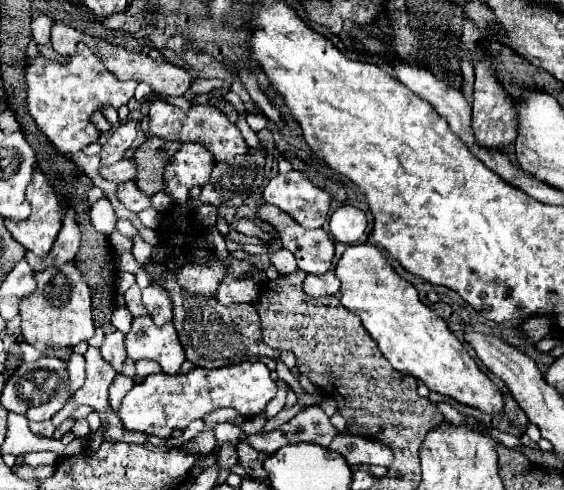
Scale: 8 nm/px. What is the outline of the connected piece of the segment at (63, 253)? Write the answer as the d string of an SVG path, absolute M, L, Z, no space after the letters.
M62 205L62 211L64 211L64 223L62 223L60 235L56 239L56 245L52 247L52 253L48 253L46 259L26 253L26 261L32 265L34 271L46 271L48 267L60 267L64 263L74 261L74 255L80 247L80 229L76 225L74 211L68 205Z

